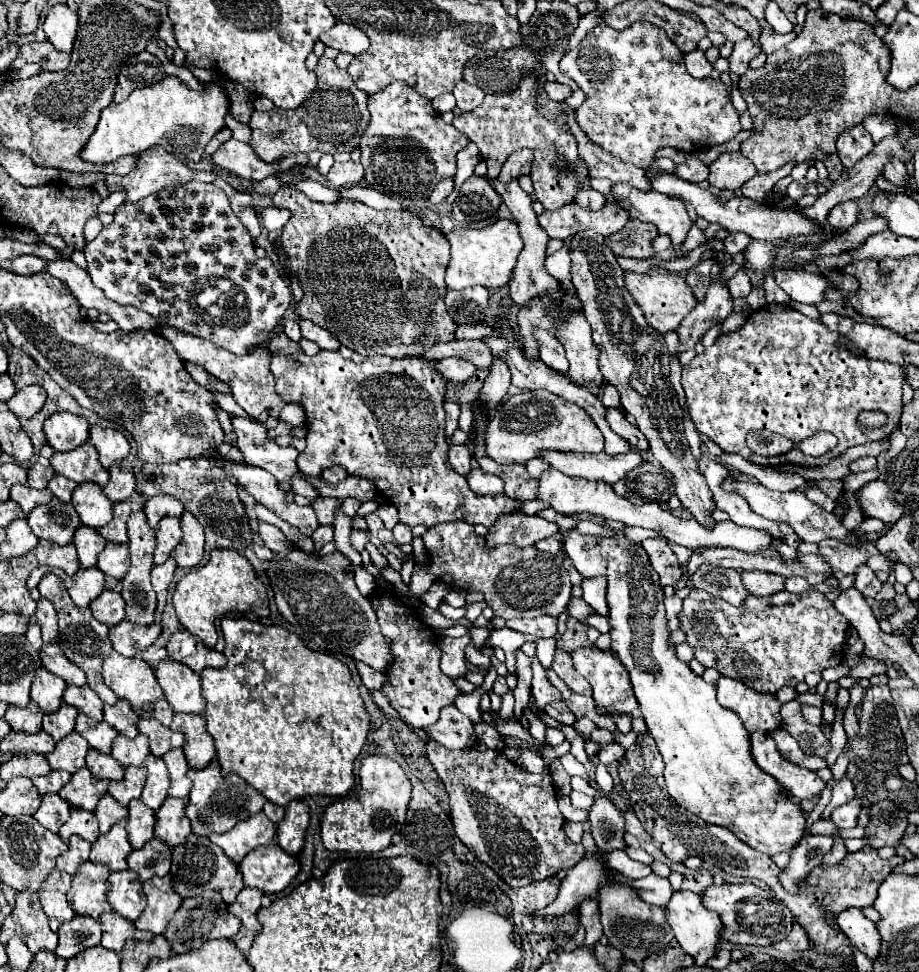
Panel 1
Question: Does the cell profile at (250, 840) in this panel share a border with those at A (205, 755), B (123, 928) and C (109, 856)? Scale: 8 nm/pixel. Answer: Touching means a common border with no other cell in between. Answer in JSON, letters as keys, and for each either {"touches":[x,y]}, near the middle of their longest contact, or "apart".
{"A":"apart","B":"apart","C":"apart"}

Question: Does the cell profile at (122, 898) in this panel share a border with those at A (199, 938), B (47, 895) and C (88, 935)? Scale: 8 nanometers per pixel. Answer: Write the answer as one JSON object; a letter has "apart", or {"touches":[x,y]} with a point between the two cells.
{"A":"apart","B":"apart","C":"apart"}

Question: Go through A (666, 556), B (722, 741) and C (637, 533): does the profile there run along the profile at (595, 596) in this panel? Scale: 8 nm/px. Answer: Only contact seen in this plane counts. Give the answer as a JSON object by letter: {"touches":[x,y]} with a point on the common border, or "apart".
{"A":"apart","B":{"touches":[606,590]},"C":"apart"}

